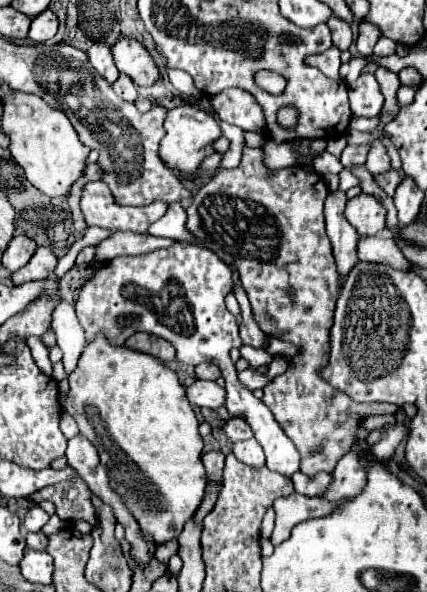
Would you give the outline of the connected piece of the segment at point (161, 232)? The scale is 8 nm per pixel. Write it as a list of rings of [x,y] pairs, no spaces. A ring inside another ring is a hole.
[[[172,205],[168,207],[166,215],[162,219],[158,219],[152,227],[150,227],[150,235],[156,237],[170,237],[170,239],[180,239],[180,241],[188,241],[194,243],[198,247],[206,247],[204,241],[200,241],[196,235],[192,235],[186,227],[186,215],[184,209],[180,205]]]

